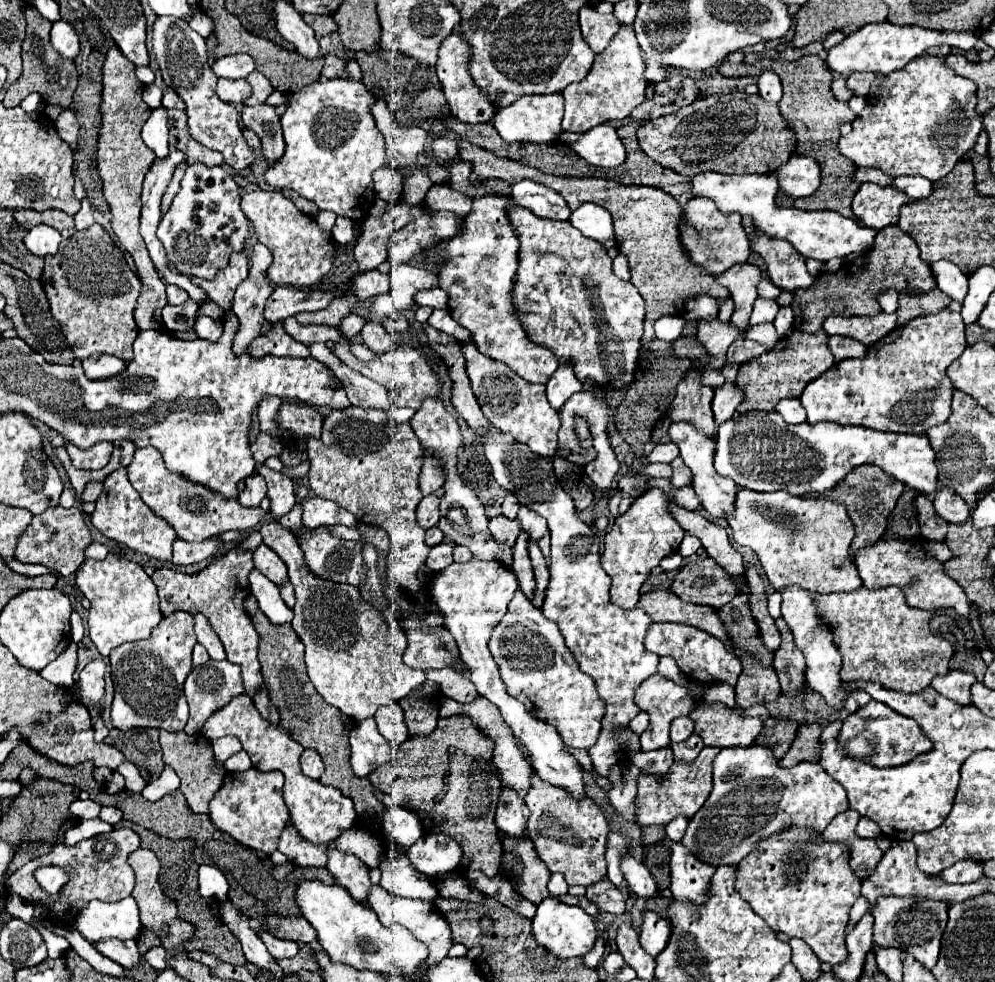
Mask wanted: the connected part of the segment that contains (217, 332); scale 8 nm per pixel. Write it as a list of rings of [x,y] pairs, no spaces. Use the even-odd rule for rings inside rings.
[[[199,316],[195,332],[197,332],[199,338],[205,338],[209,342],[217,342],[219,336],[223,334],[223,322],[221,320],[213,320],[209,316]]]

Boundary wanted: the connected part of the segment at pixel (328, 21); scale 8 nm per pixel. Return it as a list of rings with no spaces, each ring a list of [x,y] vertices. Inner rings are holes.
[[[303,14],[303,20],[315,30],[315,38],[321,40],[323,36],[329,36],[337,32],[337,24],[333,16],[315,16],[315,14]]]

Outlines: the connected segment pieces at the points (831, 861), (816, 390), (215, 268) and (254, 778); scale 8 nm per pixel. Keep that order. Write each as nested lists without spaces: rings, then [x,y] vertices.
[[[809,826],[803,828],[803,844],[771,836],[759,842],[759,846],[755,846],[755,850],[739,862],[735,890],[775,932],[783,932],[789,938],[805,940],[821,962],[837,966],[847,960],[845,930],[849,924],[849,910],[861,894],[861,882],[849,866],[849,854],[851,850],[847,844],[827,842],[819,832],[809,830]]]
[[[947,308],[937,314],[919,316],[901,328],[897,326],[881,342],[869,346],[865,358],[833,364],[817,380],[807,384],[801,394],[807,422],[835,422],[883,432],[925,434],[929,428],[943,424],[951,414],[955,386],[945,370],[963,354],[965,346],[961,314]]]
[[[193,164],[185,170],[181,190],[157,228],[157,238],[165,246],[169,262],[181,274],[213,280],[229,264],[229,256],[243,250],[249,236],[249,220],[241,212],[239,202],[239,186],[221,166],[205,168],[203,164]]]
[[[249,768],[245,772],[229,772],[219,794],[215,794],[209,804],[209,818],[221,832],[227,832],[243,846],[271,854],[277,850],[279,836],[289,822],[281,788],[281,772],[259,772],[255,768]]]

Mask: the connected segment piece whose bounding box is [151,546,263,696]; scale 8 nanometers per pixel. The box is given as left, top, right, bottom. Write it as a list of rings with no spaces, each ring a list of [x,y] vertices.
[[[241,546],[231,548],[223,556],[217,556],[207,568],[203,568],[197,574],[183,574],[171,568],[159,568],[151,576],[153,584],[157,586],[159,594],[159,610],[163,616],[169,616],[177,610],[189,612],[189,614],[203,614],[217,636],[221,638],[227,660],[235,662],[243,668],[243,682],[245,682],[245,694],[253,696],[255,690],[263,686],[261,666],[257,660],[257,646],[259,646],[259,634],[253,628],[251,616],[245,612],[245,596],[251,594],[249,590],[249,572],[253,570],[253,558],[251,550],[241,550]]]

